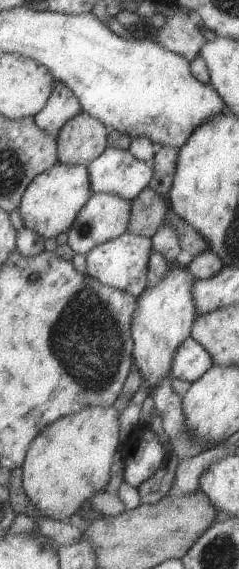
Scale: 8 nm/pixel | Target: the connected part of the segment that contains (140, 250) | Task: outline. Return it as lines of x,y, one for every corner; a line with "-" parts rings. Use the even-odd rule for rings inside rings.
124,231
120,236
92,247
85,254
85,272
103,285
123,290
136,299
146,288
147,264
151,252
151,240
148,237

